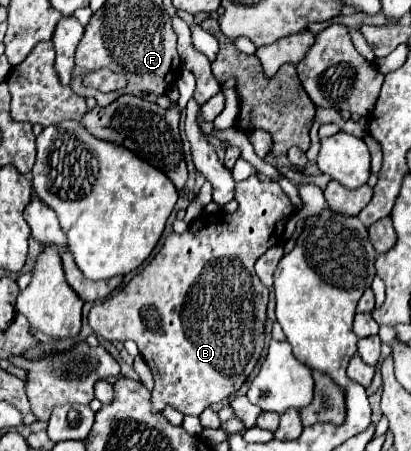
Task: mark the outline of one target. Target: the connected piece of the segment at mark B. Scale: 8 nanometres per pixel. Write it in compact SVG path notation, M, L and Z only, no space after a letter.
M256 175L236 183L234 199L240 205L236 213L202 213L200 221L190 223L182 235L168 235L154 259L120 293L90 309L88 323L96 335L108 341L132 339L154 369L152 411L158 415L170 405L184 415L198 417L206 407L236 393L260 359L268 289L254 273L254 263L280 241L292 205L278 183L260 181Z

